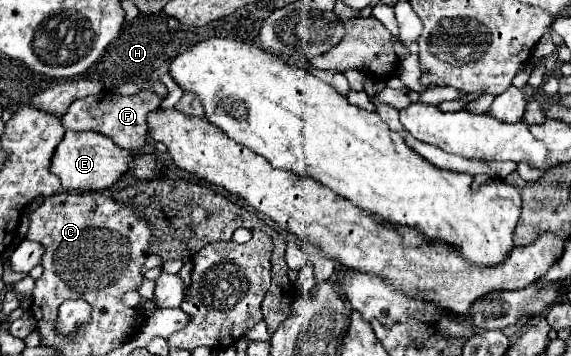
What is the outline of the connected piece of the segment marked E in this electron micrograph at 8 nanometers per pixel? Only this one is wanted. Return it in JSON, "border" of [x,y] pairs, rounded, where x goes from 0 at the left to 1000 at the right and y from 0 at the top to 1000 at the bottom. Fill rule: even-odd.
{"border":[[[116,368],[109,402],[102,402],[91,447],[88,480],[105,497],[109,525],[119,537],[179,537],[200,508],[231,486],[238,503],[266,503],[284,475],[284,458],[270,435],[231,435],[228,424],[196,402],[196,390],[172,379],[168,368]]]}

